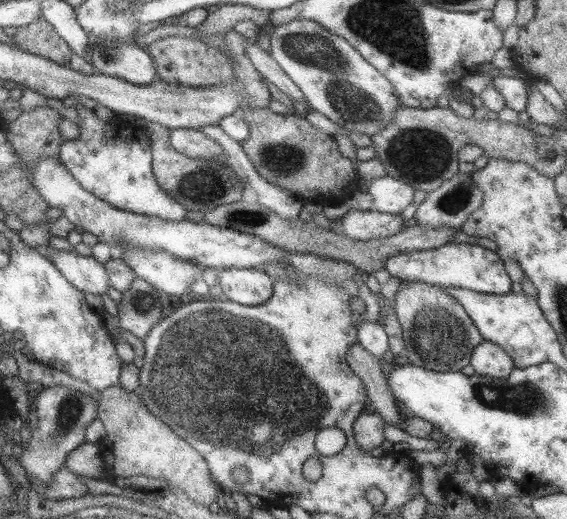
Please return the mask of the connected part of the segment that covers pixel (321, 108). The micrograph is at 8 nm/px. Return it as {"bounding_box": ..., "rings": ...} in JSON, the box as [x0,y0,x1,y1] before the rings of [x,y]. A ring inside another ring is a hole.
{"bounding_box":[269,19,400,137],"rings":[[[294,19],[273,28],[269,55],[302,91],[312,110],[346,130],[368,137],[390,124],[394,110],[400,107],[394,87],[348,41],[312,20]]]}

